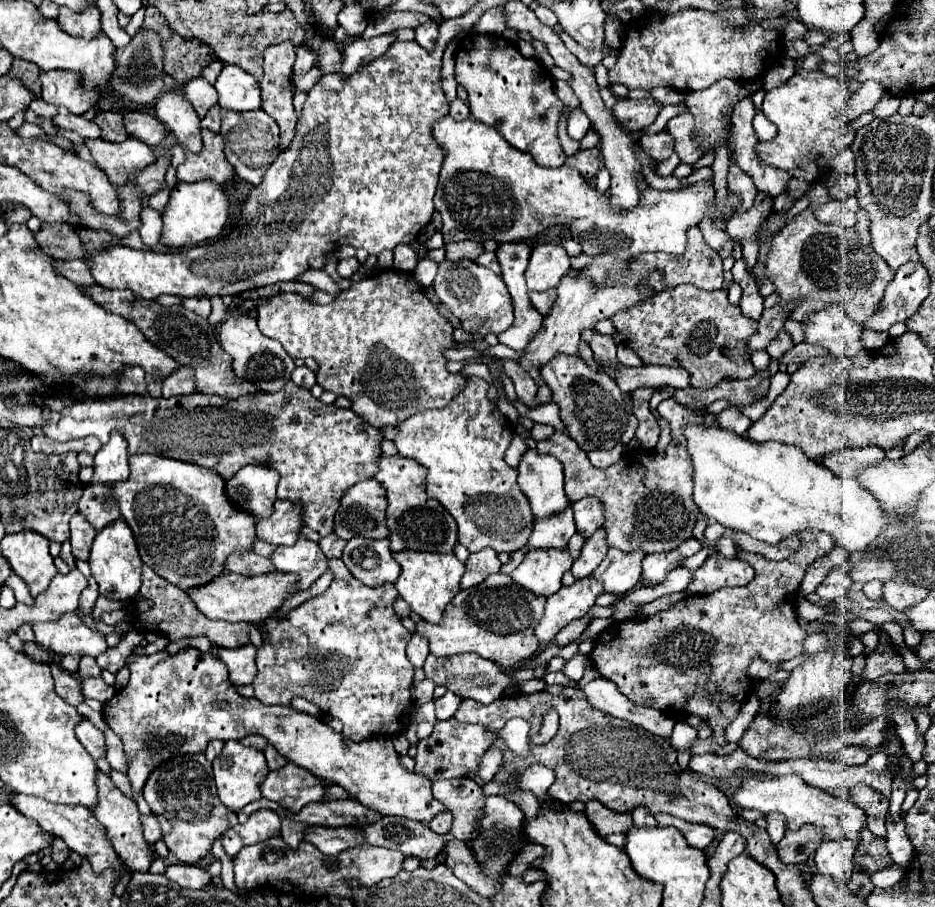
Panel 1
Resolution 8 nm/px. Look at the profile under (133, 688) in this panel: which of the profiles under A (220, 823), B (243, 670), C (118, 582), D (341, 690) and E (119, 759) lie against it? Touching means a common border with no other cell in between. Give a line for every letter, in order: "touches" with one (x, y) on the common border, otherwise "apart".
A: touches (165, 760)
B: touches (226, 668)
C: apart
D: touches (364, 739)
E: touches (123, 748)

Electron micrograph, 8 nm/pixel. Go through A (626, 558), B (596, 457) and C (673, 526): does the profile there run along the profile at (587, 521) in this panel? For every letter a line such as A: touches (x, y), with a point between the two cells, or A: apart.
A: apart
B: apart
C: touches (597, 499)

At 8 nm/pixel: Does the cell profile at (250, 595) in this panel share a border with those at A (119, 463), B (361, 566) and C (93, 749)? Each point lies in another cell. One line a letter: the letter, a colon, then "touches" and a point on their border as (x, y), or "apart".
A: apart
B: apart
C: apart

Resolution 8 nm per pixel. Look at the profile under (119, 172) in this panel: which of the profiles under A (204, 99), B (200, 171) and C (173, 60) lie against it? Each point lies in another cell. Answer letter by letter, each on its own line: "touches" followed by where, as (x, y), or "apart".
A: apart
B: apart
C: apart

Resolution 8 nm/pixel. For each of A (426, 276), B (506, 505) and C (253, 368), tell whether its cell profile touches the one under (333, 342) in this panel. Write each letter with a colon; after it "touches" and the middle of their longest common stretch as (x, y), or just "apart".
A: touches (417, 280)
B: touches (434, 408)
C: touches (273, 339)

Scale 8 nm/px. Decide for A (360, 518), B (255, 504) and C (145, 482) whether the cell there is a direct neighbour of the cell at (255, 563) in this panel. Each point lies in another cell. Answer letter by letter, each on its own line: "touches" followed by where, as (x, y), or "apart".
A: apart
B: apart
C: touches (232, 553)

